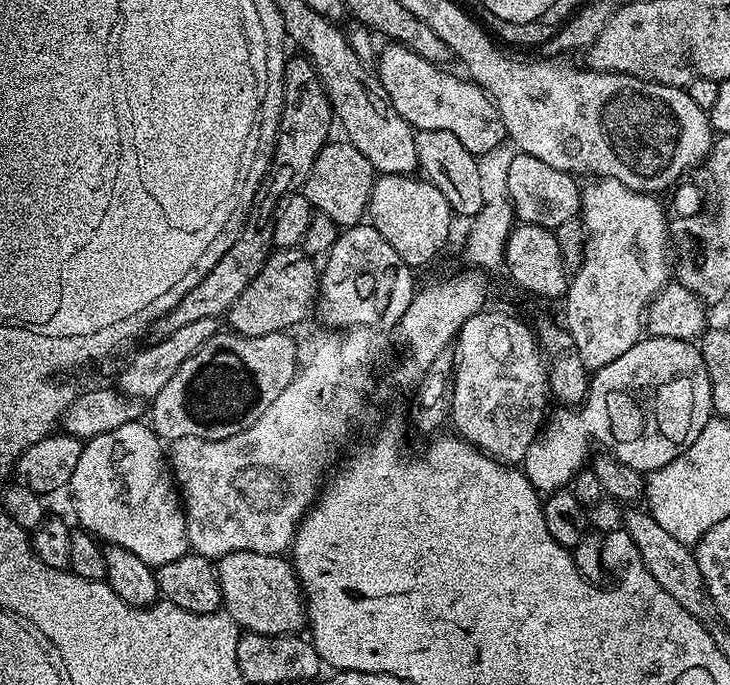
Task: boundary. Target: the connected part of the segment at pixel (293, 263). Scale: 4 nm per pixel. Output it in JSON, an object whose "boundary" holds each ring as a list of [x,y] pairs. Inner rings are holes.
{"boundary":[[[303,247],[275,249],[262,266],[258,278],[254,278],[254,282],[250,282],[246,290],[242,290],[242,294],[238,296],[238,302],[234,302],[232,309],[227,312],[227,327],[240,336],[258,338],[262,334],[288,332],[295,324],[302,323],[311,312],[313,315],[318,304],[318,268],[317,265],[315,268],[312,262],[314,262],[313,257],[306,253]]]}

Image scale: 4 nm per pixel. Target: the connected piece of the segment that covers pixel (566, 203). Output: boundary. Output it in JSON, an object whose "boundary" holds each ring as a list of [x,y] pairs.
{"boundary":[[[517,151],[509,173],[506,175],[505,189],[507,203],[511,204],[515,219],[522,224],[533,224],[543,228],[556,229],[562,222],[570,222],[581,215],[581,185],[576,185],[577,177],[571,172],[554,170],[546,162],[530,154]]]}

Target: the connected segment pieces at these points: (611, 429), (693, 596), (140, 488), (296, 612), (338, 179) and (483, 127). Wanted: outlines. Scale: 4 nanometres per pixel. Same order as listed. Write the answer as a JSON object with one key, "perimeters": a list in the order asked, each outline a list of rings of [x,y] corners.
{"perimeters":[[[[648,336],[630,346],[626,354],[614,358],[614,362],[591,373],[583,404],[575,410],[568,406],[559,410],[561,412],[553,411],[547,417],[534,442],[530,442],[522,461],[525,478],[541,494],[556,492],[573,483],[571,480],[588,456],[588,443],[591,440],[597,440],[601,449],[607,450],[615,459],[643,474],[674,462],[674,458],[678,458],[678,454],[682,454],[692,445],[694,438],[702,434],[702,426],[713,419],[710,374],[706,374],[706,362],[702,362],[702,354],[695,343],[678,338]]],[[[625,507],[624,513],[620,516],[619,527],[630,538],[634,538],[634,546],[638,546],[638,554],[642,554],[642,562],[650,574],[654,574],[654,582],[674,598],[690,614],[694,614],[699,620],[707,621],[713,611],[712,600],[708,596],[708,591],[702,578],[702,570],[696,561],[696,553],[689,545],[678,542],[678,538],[673,538],[658,522],[654,522],[652,513],[647,510],[635,512],[635,507]]],[[[137,422],[118,426],[110,434],[98,434],[84,444],[78,466],[74,469],[70,491],[76,503],[79,527],[92,533],[104,544],[117,544],[130,554],[138,554],[154,570],[174,558],[182,558],[188,551],[188,519],[184,516],[184,506],[180,493],[172,479],[165,445],[147,423]]],[[[231,552],[215,561],[218,582],[220,583],[220,598],[223,611],[244,632],[253,632],[263,636],[291,636],[299,633],[306,624],[306,597],[300,589],[300,580],[296,569],[283,555],[271,556],[257,552]]],[[[334,140],[325,144],[319,152],[314,167],[300,190],[317,213],[328,216],[340,228],[352,227],[361,223],[367,213],[375,179],[375,169],[360,150],[347,140]]],[[[388,42],[379,49],[374,72],[381,86],[386,90],[394,110],[398,110],[398,114],[402,114],[404,121],[416,132],[450,130],[450,134],[454,134],[458,142],[462,142],[462,146],[466,146],[466,150],[470,150],[477,158],[503,145],[506,140],[504,122],[494,102],[471,80],[467,78],[459,80],[458,77],[451,76],[450,73],[444,71],[448,70],[426,62],[426,58],[414,54],[406,45]]]]}

